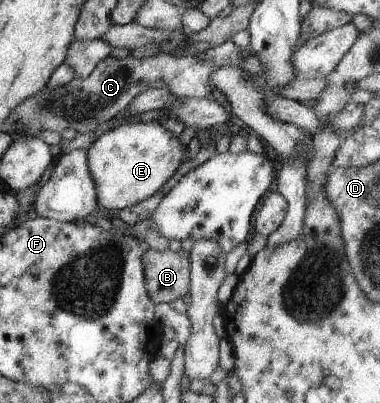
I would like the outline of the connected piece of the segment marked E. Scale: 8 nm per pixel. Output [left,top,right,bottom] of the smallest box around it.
[86,121,186,212]

